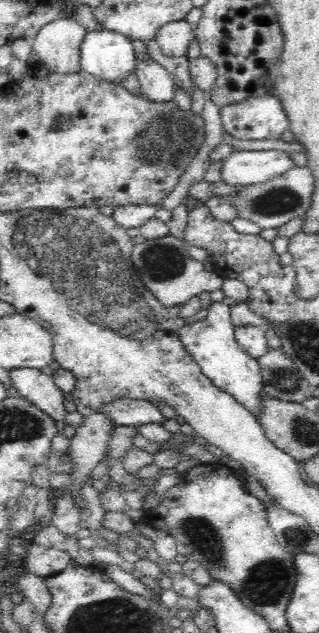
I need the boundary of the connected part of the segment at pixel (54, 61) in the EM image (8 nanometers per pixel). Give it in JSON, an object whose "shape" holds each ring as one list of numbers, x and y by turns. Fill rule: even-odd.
{"shape":[[71,17,56,19,41,28,32,42,35,54,43,66,57,75,77,75,84,71,81,62,81,45,86,32]]}

